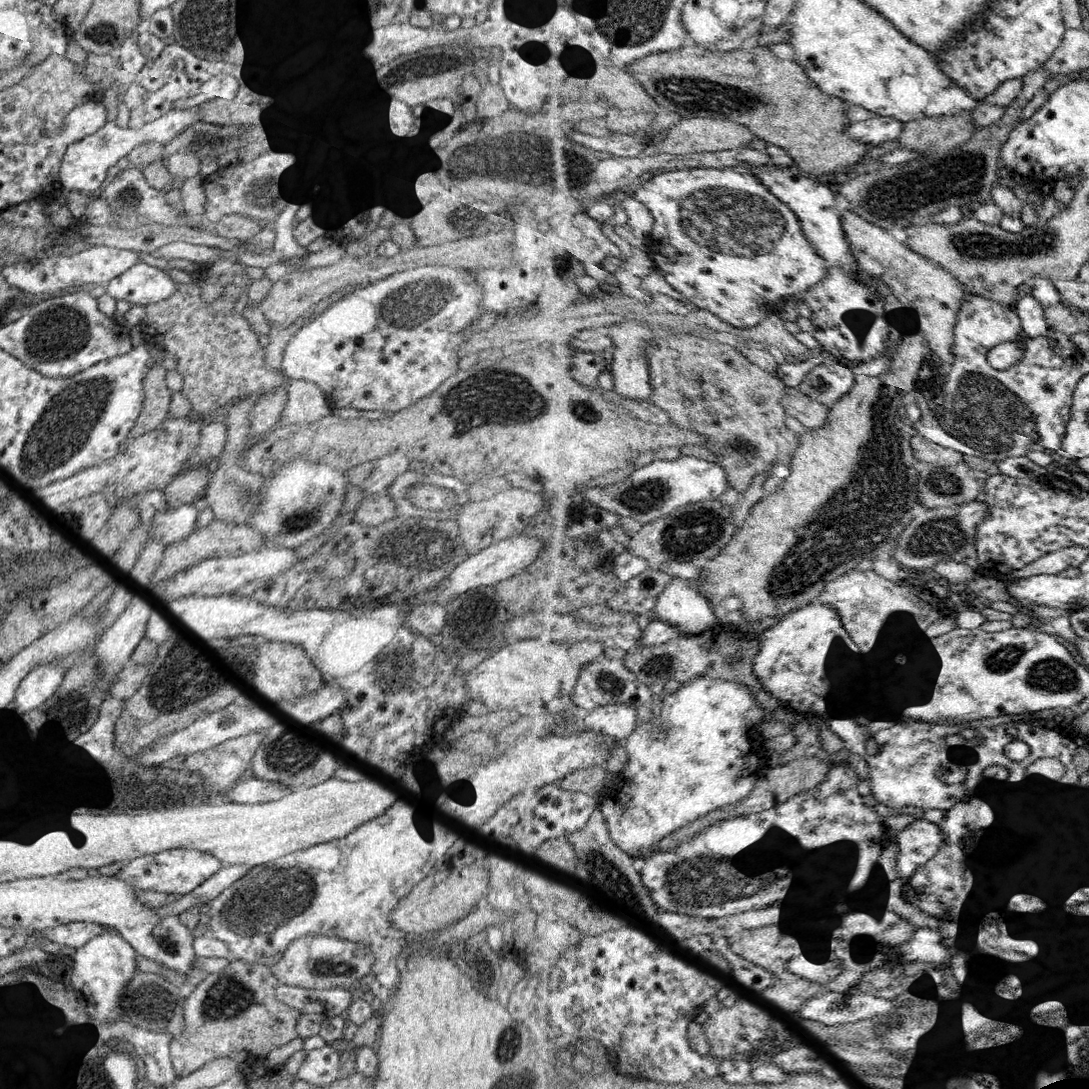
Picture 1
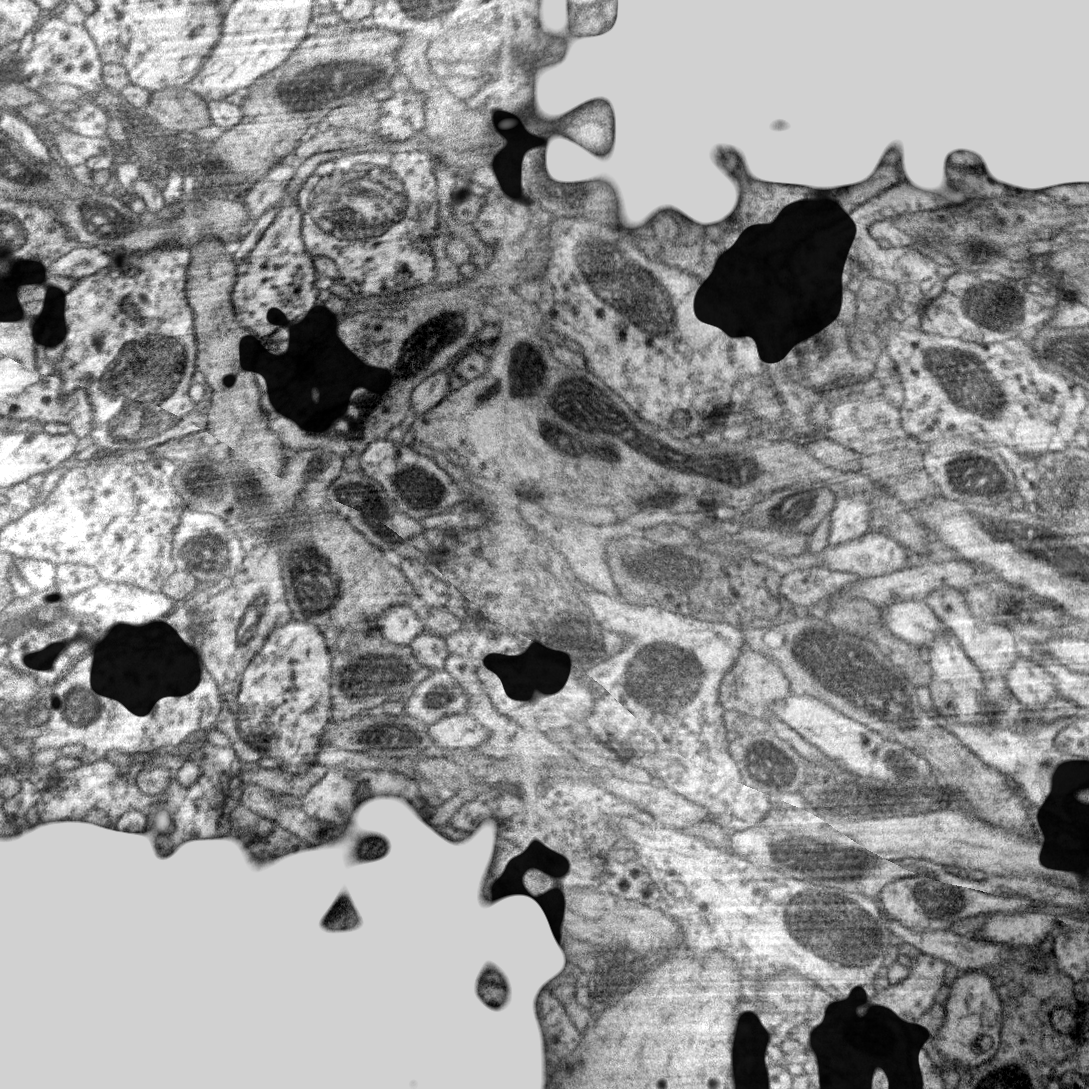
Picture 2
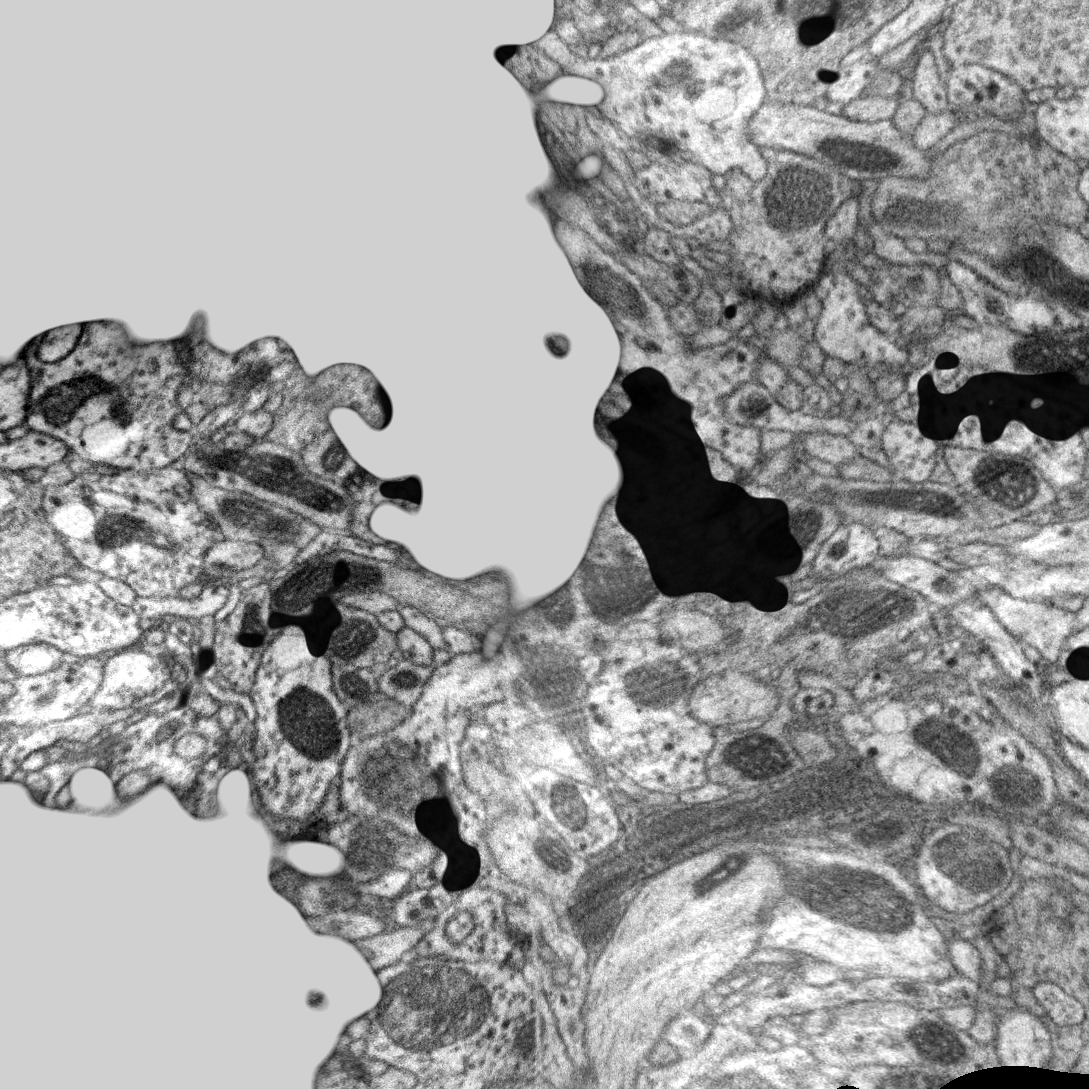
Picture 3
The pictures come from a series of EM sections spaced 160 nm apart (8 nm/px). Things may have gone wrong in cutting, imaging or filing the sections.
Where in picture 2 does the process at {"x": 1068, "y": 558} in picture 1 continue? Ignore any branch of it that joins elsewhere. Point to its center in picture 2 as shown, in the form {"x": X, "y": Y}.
{"x": 70, "y": 579}

